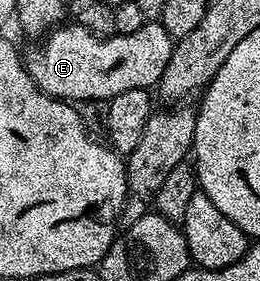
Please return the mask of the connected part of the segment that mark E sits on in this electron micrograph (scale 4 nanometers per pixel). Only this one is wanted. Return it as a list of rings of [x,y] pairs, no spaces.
[[[146,20],[136,32],[127,35],[117,32],[109,36],[94,34],[87,26],[77,24],[59,25],[45,35],[42,50],[34,50],[25,59],[26,70],[32,80],[46,94],[63,99],[71,104],[87,102],[88,100],[109,100],[120,96],[120,92],[133,90],[150,90],[157,87],[164,76],[164,68],[168,68],[168,60],[172,60],[176,39],[169,35],[158,20]]]

